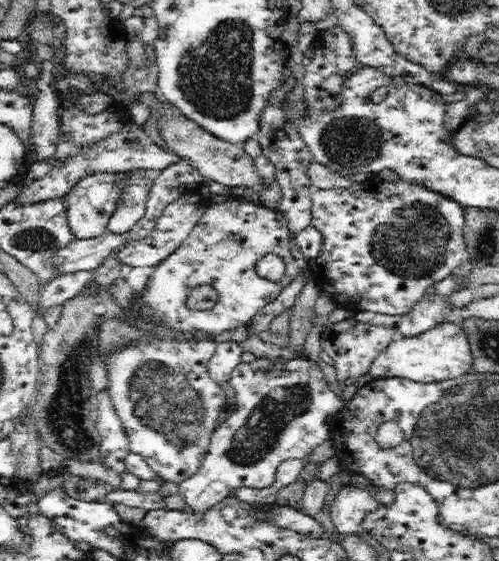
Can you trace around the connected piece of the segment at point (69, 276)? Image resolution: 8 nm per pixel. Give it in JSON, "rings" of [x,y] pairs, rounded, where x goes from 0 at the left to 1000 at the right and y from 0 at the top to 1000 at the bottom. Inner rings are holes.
{"rings":[[[186,481],[130,487],[98,501],[82,519],[82,558],[68,561],[80,563],[94,547],[124,545],[130,537],[150,529],[184,499],[186,487]]]}

